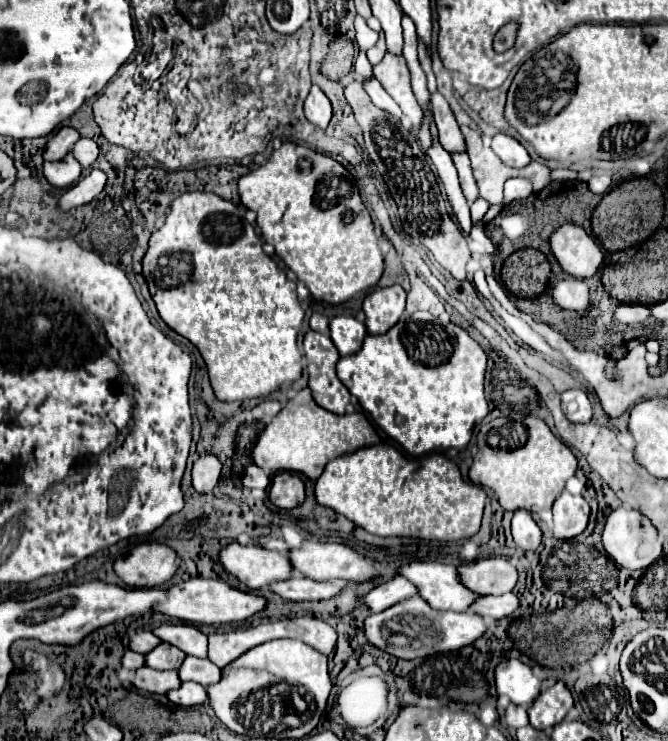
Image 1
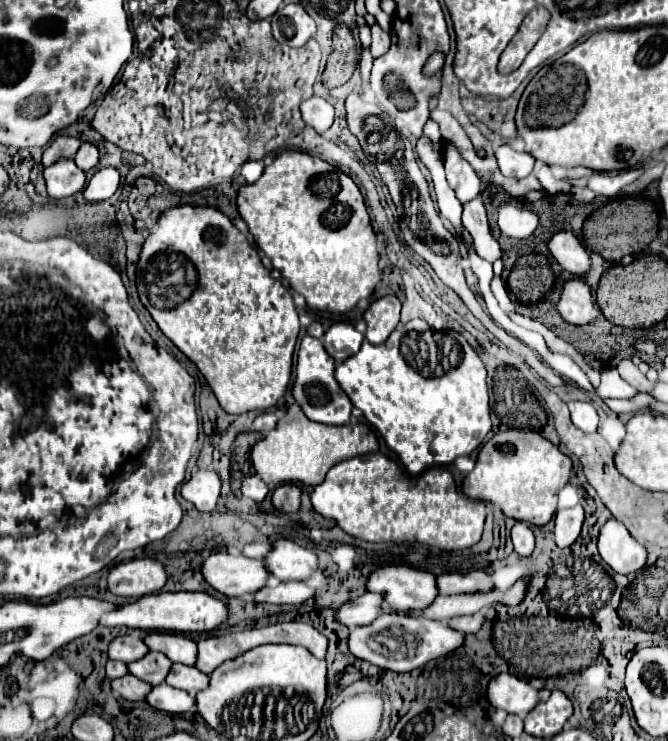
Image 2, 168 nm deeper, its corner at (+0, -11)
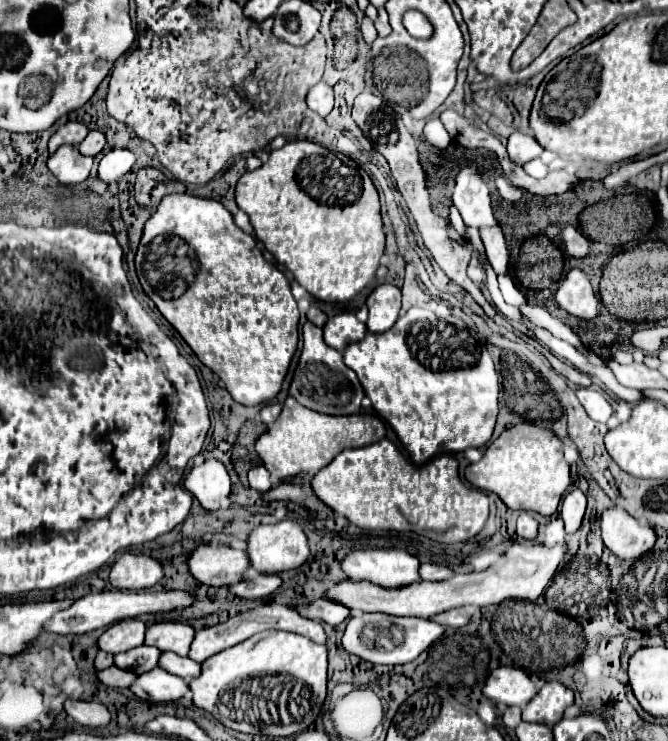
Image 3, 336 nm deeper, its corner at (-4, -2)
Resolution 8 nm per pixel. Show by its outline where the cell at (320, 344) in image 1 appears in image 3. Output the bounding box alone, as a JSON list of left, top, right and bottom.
[290,322,364,416]

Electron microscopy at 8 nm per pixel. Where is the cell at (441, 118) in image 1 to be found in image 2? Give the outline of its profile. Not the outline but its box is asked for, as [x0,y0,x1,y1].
[442,139,480,203]

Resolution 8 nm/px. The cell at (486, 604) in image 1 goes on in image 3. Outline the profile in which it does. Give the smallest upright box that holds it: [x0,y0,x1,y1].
[430,606,470,628]

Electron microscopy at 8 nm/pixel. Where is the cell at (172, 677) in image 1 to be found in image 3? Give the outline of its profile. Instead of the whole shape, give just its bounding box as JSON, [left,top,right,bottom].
[98,666,136,688]

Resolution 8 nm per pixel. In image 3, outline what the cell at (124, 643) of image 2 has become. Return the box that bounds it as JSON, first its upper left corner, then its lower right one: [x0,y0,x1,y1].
[98,620,146,654]

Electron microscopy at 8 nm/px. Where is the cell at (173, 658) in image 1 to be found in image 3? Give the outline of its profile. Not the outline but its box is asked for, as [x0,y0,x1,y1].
[114,646,160,674]

